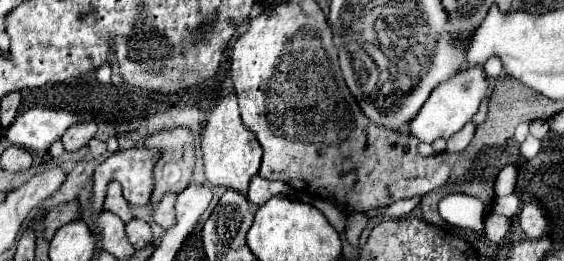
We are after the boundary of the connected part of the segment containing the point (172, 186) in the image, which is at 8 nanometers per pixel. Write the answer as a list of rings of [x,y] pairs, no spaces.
[[[189,129],[159,131],[145,137],[145,147],[161,149],[161,159],[155,169],[155,191],[151,207],[155,209],[165,193],[181,193],[191,183],[195,169],[195,137]]]

